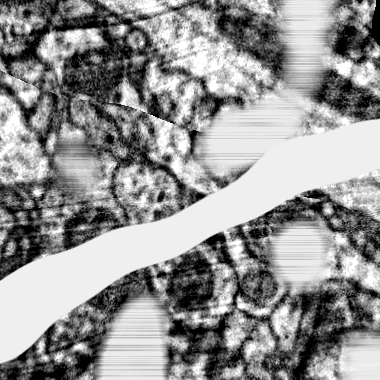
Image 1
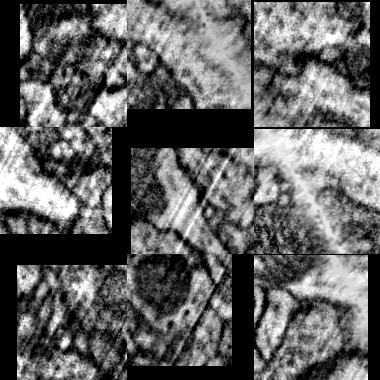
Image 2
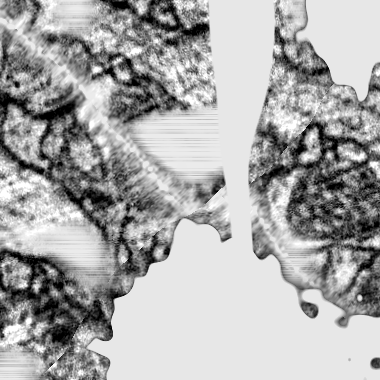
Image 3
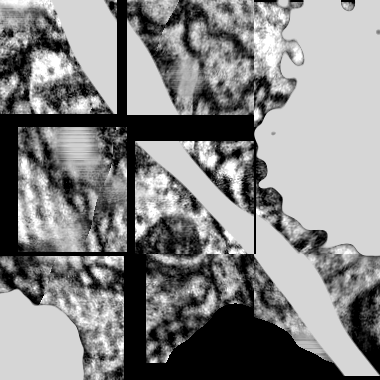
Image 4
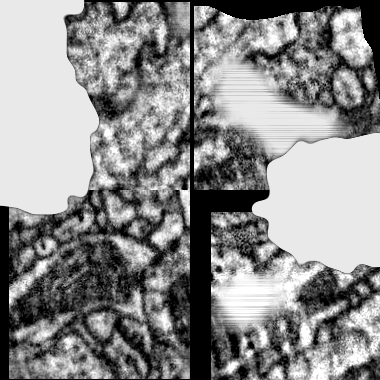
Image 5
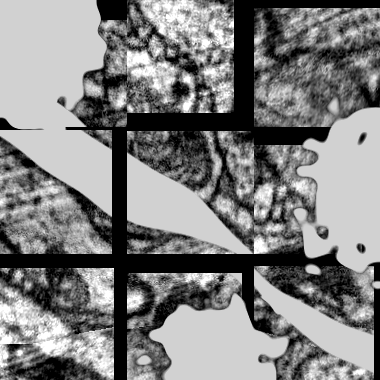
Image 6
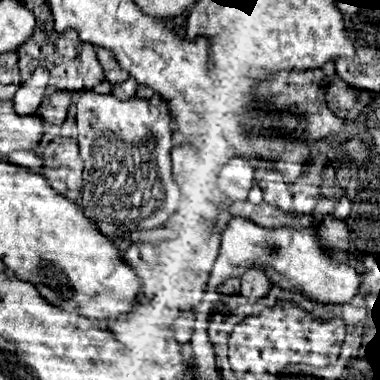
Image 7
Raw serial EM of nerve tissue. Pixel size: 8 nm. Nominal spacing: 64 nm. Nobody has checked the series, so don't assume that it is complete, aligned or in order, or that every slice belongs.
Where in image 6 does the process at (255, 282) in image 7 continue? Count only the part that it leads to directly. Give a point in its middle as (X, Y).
(279, 323)

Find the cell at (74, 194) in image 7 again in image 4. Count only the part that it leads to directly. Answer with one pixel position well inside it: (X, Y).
(53, 135)

